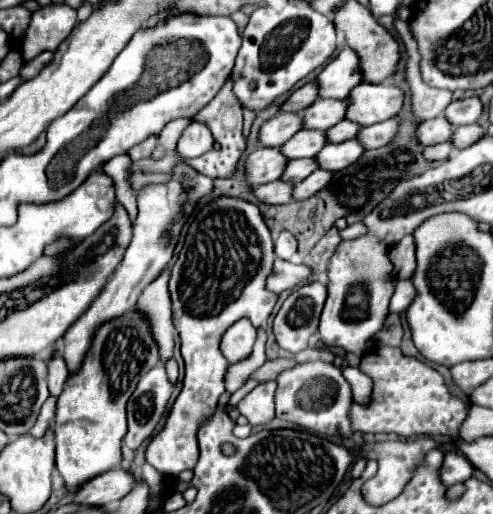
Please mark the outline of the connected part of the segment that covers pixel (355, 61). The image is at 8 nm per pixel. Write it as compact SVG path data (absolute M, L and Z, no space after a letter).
M345 47L331 63L323 67L317 77L319 97L327 99L345 99L353 87L363 81L363 73L359 67L359 57L353 49Z

